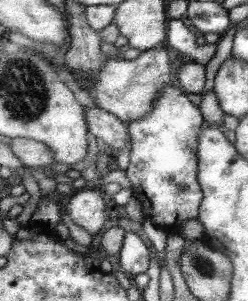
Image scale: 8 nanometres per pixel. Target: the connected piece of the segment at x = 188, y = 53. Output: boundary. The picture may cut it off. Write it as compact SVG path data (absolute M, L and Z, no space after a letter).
M180 19L170 21L170 31L168 31L166 47L176 51L178 55L182 55L186 61L194 61L194 63L200 63L200 65L208 65L214 59L216 51L218 51L218 43L216 45L204 43L200 47L198 39L194 35L194 29L188 27Z

